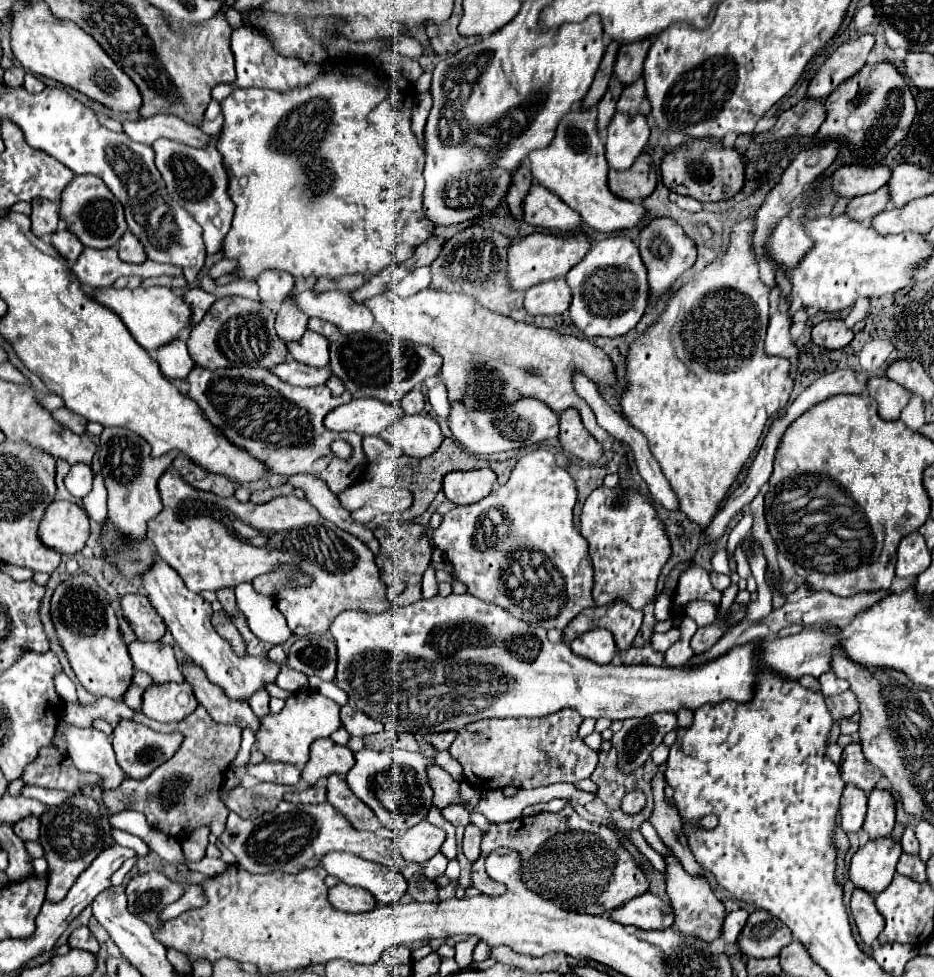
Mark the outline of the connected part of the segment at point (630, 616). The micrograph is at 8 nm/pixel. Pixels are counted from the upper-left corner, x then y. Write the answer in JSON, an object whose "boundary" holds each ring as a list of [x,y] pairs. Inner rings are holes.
{"boundary":[[[616,601],[614,605],[606,605],[606,607],[584,609],[584,613],[576,615],[568,623],[568,629],[562,631],[562,639],[570,643],[574,637],[590,629],[602,627],[602,629],[612,631],[618,651],[624,651],[632,645],[640,625],[642,625],[642,611],[634,611],[626,603]]]}

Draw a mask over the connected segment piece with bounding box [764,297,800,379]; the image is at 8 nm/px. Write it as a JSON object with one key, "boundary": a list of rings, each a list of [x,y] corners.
{"boundary":[[[780,297],[778,301],[778,309],[776,313],[770,317],[770,325],[768,325],[768,335],[766,335],[766,353],[768,355],[776,355],[776,357],[786,357],[792,363],[790,369],[790,377],[796,377],[796,369],[798,369],[798,347],[790,337],[790,327],[792,327],[792,317],[790,317],[790,301],[784,301],[784,297]]]}

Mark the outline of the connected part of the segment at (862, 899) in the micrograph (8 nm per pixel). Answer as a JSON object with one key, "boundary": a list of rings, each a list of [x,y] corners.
{"boundary":[[[854,889],[850,911],[852,911],[852,917],[856,921],[856,927],[860,931],[864,945],[870,947],[872,941],[884,929],[884,917],[880,917],[880,911],[874,905],[874,897],[862,889]]]}

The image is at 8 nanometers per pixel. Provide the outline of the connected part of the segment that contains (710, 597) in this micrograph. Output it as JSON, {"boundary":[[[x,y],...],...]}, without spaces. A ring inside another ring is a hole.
{"boundary":[[[694,561],[682,569],[676,591],[674,591],[674,615],[676,617],[684,615],[686,603],[694,601],[694,599],[704,599],[714,605],[720,603],[722,593],[712,589],[710,573],[708,571],[702,573],[702,571],[706,571],[706,569],[700,569],[700,565],[696,565]]]}

